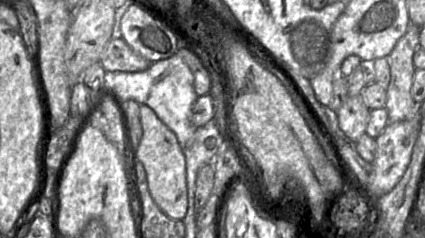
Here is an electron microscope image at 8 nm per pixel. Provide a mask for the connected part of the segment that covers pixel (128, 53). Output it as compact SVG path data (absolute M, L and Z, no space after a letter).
M121 36L113 37L107 43L99 63L106 72L140 72L147 70L152 64L152 62L134 52Z

